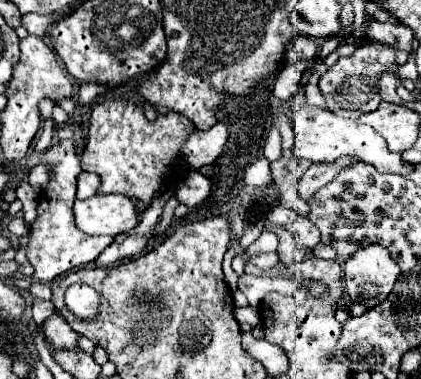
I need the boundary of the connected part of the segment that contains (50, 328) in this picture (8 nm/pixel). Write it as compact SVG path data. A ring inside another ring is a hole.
M53 314L45 320L43 332L49 338L49 342L53 344L53 348L69 350L69 348L77 346L77 332L73 332L73 328L59 314Z

